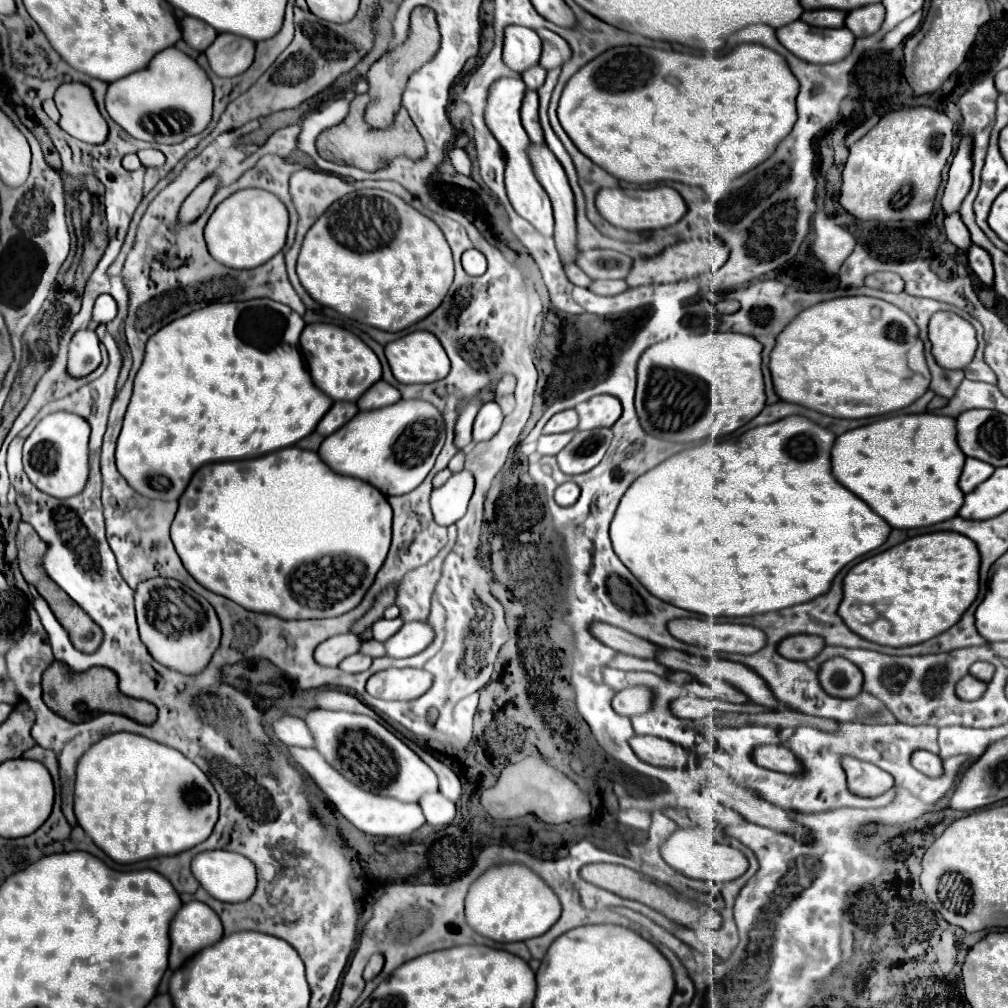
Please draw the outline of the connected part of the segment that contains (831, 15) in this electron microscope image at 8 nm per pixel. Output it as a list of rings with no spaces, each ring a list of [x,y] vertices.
[[[816,9],[816,11],[804,11],[800,19],[812,27],[844,27],[846,13],[836,9]]]

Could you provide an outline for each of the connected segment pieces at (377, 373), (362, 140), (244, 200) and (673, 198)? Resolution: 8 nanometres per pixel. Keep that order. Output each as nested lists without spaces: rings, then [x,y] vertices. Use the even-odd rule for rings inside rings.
[[[312,323],[306,325],[300,335],[300,347],[304,363],[308,365],[308,371],[316,383],[318,389],[322,389],[332,401],[352,401],[356,403],[368,387],[372,387],[376,381],[382,379],[382,365],[374,351],[358,339],[354,333],[328,325],[328,323]]]
[[[366,93],[356,95],[350,103],[350,111],[348,111],[346,119],[340,125],[330,127],[318,135],[316,149],[322,153],[322,157],[326,157],[330,161],[336,159],[338,163],[346,163],[346,165],[352,165],[358,169],[376,171],[380,167],[386,167],[398,155],[406,155],[410,159],[420,159],[424,155],[424,141],[422,141],[420,133],[416,131],[408,111],[404,111],[404,107],[400,107],[400,111],[396,113],[392,127],[370,129],[362,119],[366,105],[368,105],[368,95]]]
[[[242,189],[216,207],[204,229],[204,239],[210,255],[218,263],[232,269],[254,269],[282,251],[286,231],[288,211],[276,195],[262,189]]]
[[[660,185],[654,189],[600,189],[596,195],[596,209],[600,215],[622,229],[628,231],[652,231],[652,229],[662,229],[678,223],[682,215],[686,213],[686,203],[680,197],[680,193],[672,187]]]

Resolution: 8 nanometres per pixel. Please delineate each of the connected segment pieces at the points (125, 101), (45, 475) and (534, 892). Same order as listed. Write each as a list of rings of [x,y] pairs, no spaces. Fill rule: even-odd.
[[[168,47],[154,55],[148,67],[110,83],[106,93],[108,115],[132,137],[156,143],[180,143],[206,129],[212,119],[212,83],[204,69],[186,53]],[[144,115],[150,115],[158,133],[144,133]]]
[[[56,411],[46,415],[24,443],[24,471],[30,481],[58,499],[80,493],[88,479],[88,435],[90,425],[76,413]]]
[[[510,863],[490,867],[480,875],[468,895],[466,895],[466,923],[480,933],[498,943],[526,941],[530,937],[544,935],[560,917],[560,901],[556,893],[528,867]]]

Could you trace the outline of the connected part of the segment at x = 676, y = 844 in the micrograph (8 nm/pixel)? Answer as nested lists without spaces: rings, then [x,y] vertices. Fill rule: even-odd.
[[[690,827],[690,829],[678,829],[674,831],[660,847],[664,861],[674,867],[678,873],[690,877],[690,879],[702,879],[712,883],[728,883],[738,879],[748,869],[748,859],[734,847],[716,843],[712,835],[702,827]]]

